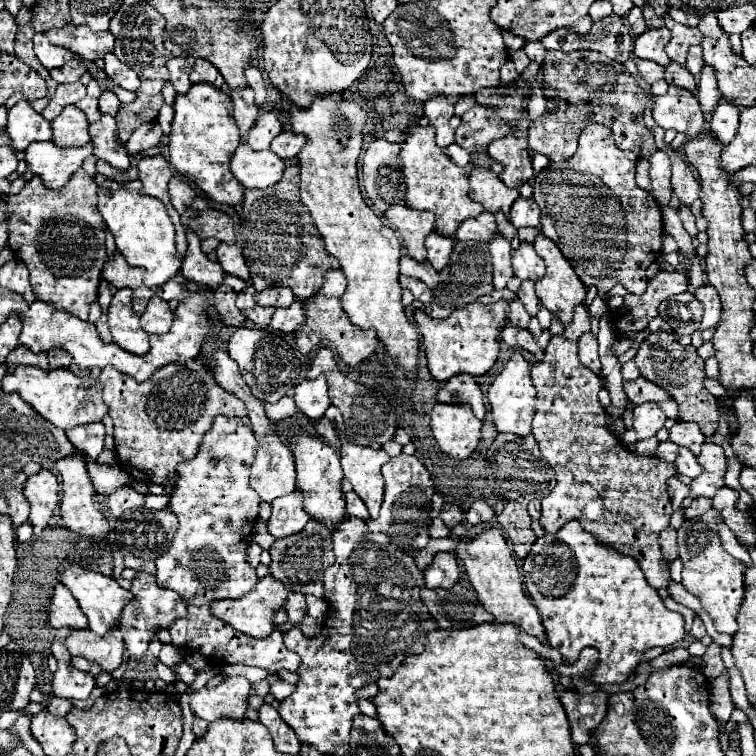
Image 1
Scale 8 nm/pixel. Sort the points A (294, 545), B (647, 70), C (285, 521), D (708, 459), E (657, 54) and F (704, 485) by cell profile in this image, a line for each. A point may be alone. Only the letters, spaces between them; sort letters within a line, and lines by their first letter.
A
B
C
D F
E

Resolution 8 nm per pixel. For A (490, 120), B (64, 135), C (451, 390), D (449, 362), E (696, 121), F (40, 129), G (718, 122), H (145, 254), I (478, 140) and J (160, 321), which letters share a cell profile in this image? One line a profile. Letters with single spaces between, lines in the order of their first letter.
A I
B
C
D
E
F
G
H
J

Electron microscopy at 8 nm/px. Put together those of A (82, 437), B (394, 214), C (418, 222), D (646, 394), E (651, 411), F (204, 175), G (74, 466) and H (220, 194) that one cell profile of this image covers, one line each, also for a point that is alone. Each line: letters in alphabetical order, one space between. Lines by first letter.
A
B C
D
E
F H
G

